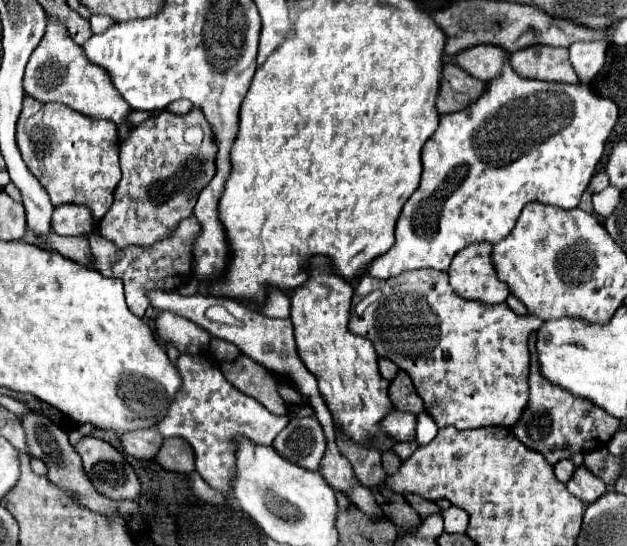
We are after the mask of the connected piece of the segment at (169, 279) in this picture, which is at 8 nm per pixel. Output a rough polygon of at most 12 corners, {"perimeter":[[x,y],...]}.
{"perimeter":[[195,215],[151,247],[119,249],[87,235],[91,267],[125,283],[143,317],[151,289],[191,281]]}

